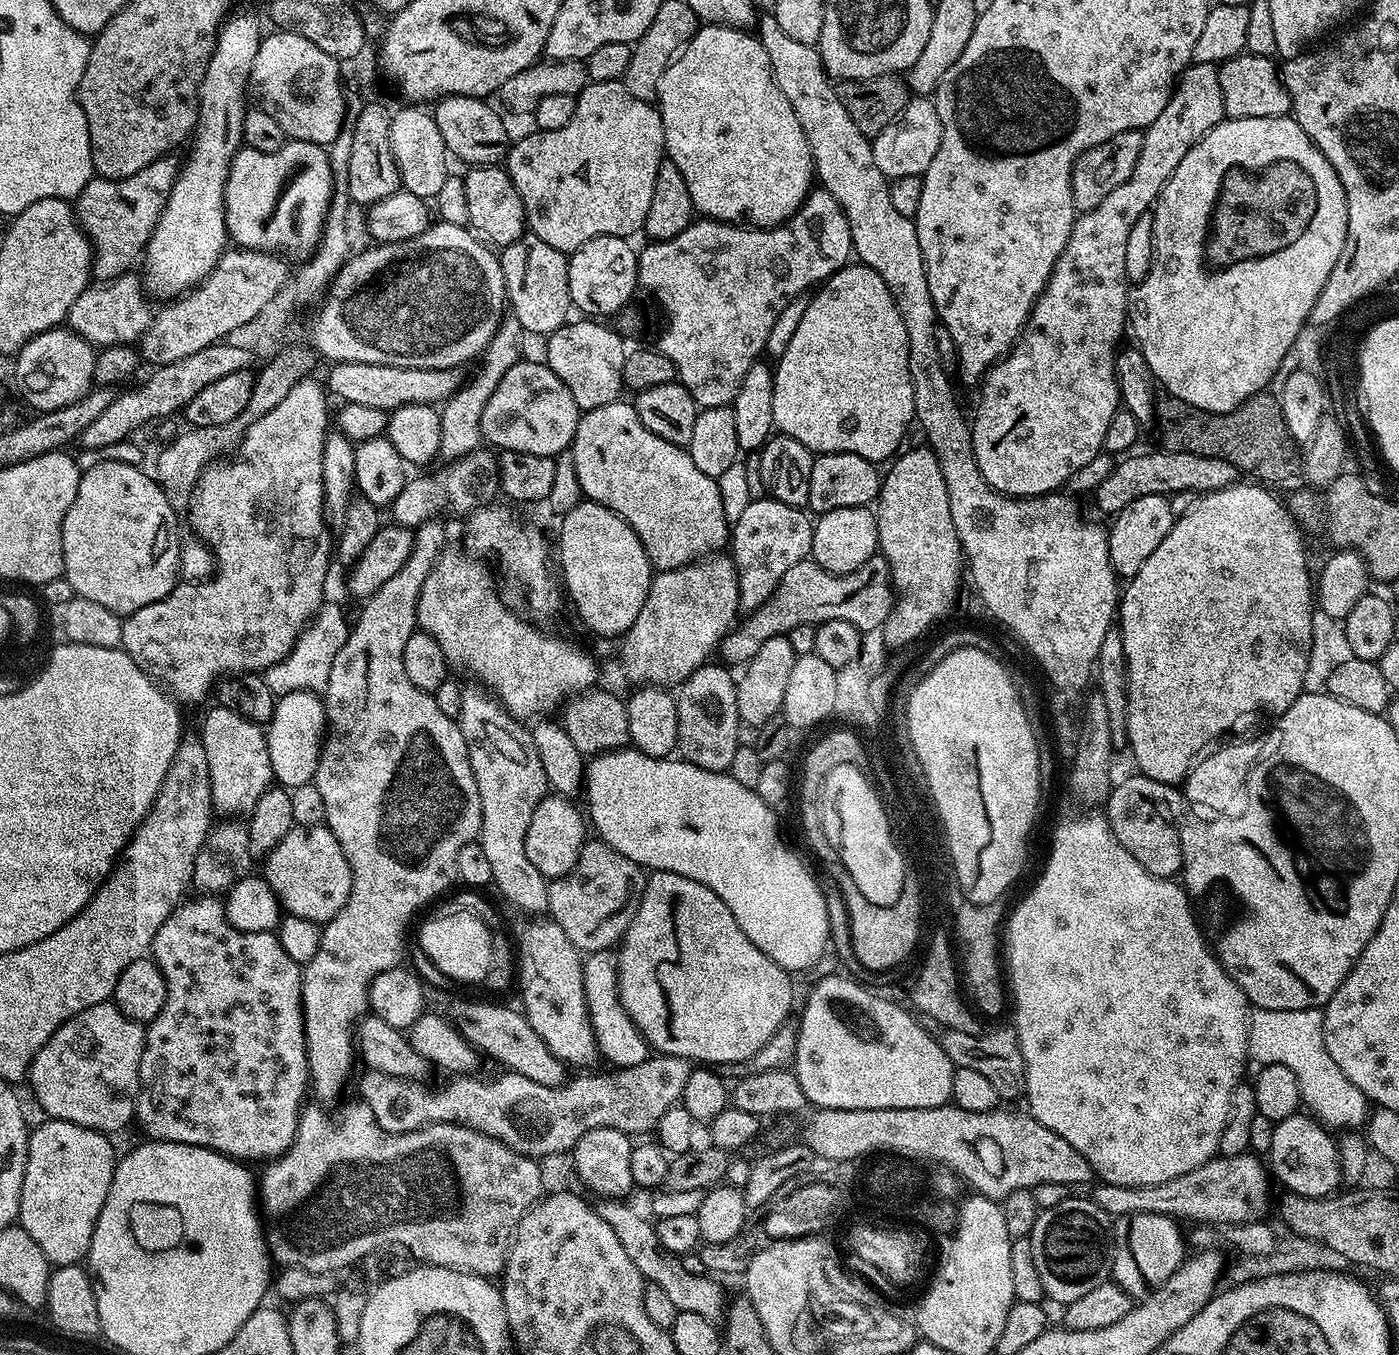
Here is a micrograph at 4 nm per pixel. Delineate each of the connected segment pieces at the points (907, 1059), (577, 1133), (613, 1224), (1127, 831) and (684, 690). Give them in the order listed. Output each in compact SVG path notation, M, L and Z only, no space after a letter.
M841 974L841 976L824 976L809 990L808 1001L804 1004L804 1013L800 1016L800 1029L796 1032L796 1065L794 1065L794 1071L798 1078L798 1086L802 1086L802 1094L806 1094L808 1103L813 1109L886 1110L887 1108L937 1108L951 1101L956 1068L952 1063L952 1059L946 1054L946 1050L942 1050L939 1039L935 1035L931 1036L919 1024L921 1021L907 1007L904 1009L902 1005L895 1004L894 1001L887 1000L886 997L880 995L884 994L877 994L873 989L863 984L857 984L855 980L844 974Z
M649 1055L647 1060L638 1062L638 1066L616 1068L612 1072L600 1072L597 1076L580 1074L577 1080L554 1086L538 1086L538 1082L530 1082L517 1072L501 1071L501 1076L480 1076L481 1074L456 1074L449 1084L441 1088L431 1088L431 1083L417 1079L394 1078L382 1072L365 1071L360 1080L359 1099L370 1106L378 1126L390 1134L406 1134L417 1132L419 1128L428 1128L431 1124L465 1124L468 1128L486 1134L492 1140L510 1146L523 1156L541 1158L540 1156L560 1156L571 1153L572 1148L590 1130L613 1128L622 1130L630 1138L640 1138L651 1133L659 1124L662 1114L670 1107L680 1104L682 1090L686 1090L686 1082L690 1078L693 1061L681 1056Z
M604 1198L599 1203L595 1205L597 1214L606 1222L610 1222L610 1230L614 1230L614 1235L618 1237L618 1242L622 1242L630 1262L638 1266L647 1283L659 1286L670 1297L670 1302L674 1302L674 1306L681 1312L702 1314L702 1318L713 1322L723 1317L726 1311L726 1296L724 1300L724 1288L720 1285L723 1283L719 1279L708 1274L695 1276L685 1271L680 1257L667 1252L658 1242L655 1223L647 1215L644 1217L642 1213L635 1212L630 1205L624 1204L628 1202L623 1199Z
M1139 774L1128 776L1113 787L1106 801L1108 825L1112 828L1114 838L1142 862L1146 870L1155 876L1176 878L1184 867L1180 825L1186 811L1184 798L1179 787L1154 782Z
M705 662L684 679L675 693L676 713L678 714L678 752L687 763L711 772L727 772L731 759L734 758L736 745L741 743L742 725L738 714L736 680L723 663Z

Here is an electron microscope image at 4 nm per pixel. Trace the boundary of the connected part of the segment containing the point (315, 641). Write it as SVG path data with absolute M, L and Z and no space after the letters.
M325 602L320 605L314 619L304 629L303 634L296 639L296 644L274 666L264 669L262 675L266 686L270 686L273 696L279 698L292 691L308 691L323 689L330 678L330 670L334 666L334 658L338 650L346 642L350 631L349 621L344 621L344 612L336 604Z

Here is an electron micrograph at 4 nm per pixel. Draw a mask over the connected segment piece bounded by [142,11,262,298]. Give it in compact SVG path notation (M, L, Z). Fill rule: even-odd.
M233 11L228 19L220 25L219 32L216 33L214 54L210 54L206 74L200 83L200 119L196 121L194 139L191 141L191 144L193 143L192 153L189 154L188 161L182 164L176 175L176 182L170 192L170 198L154 226L152 237L148 239L148 246L142 257L142 268L144 264L142 283L153 297L156 295L175 298L184 295L188 289L196 287L207 278L210 270L214 270L214 266L220 261L220 256L226 251L226 245L230 240L224 221L226 178L233 158L244 143L242 118L246 111L250 66L254 66L254 58L258 54L261 39L260 20L252 12Z

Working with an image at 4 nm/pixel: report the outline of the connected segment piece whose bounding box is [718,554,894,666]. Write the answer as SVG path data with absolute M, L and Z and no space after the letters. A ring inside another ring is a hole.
M879 554L872 556L858 570L839 576L818 566L809 558L790 566L782 574L782 582L754 611L747 613L720 642L718 656L725 665L743 666L758 652L758 646L766 638L787 636L794 626L825 624L831 620L850 622L850 626L868 634L879 629L886 622L894 603L892 575L888 572L888 560Z

